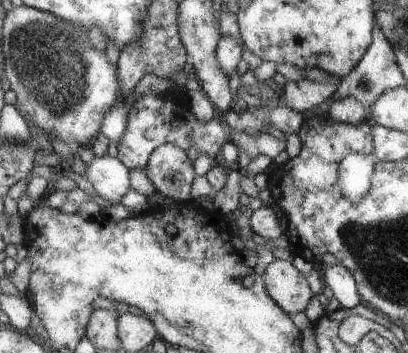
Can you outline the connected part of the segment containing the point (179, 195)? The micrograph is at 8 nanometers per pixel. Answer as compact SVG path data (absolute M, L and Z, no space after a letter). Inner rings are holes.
M170 143L160 145L150 155L144 171L157 193L175 201L191 201L190 191L197 175L186 149Z

